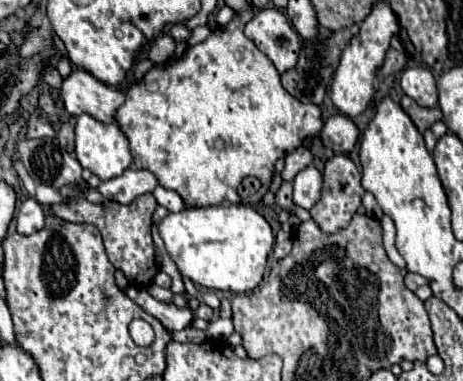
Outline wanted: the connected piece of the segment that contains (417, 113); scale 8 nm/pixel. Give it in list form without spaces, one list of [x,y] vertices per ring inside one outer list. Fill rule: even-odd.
[[[403,96],[403,98],[401,98],[401,106],[403,106],[403,110],[411,116],[413,124],[417,126],[419,132],[425,132],[433,122],[437,122],[437,120],[443,118],[439,106],[435,106],[435,108],[423,108],[423,106],[419,106],[419,104],[417,104],[413,98],[409,98],[409,96]]]

